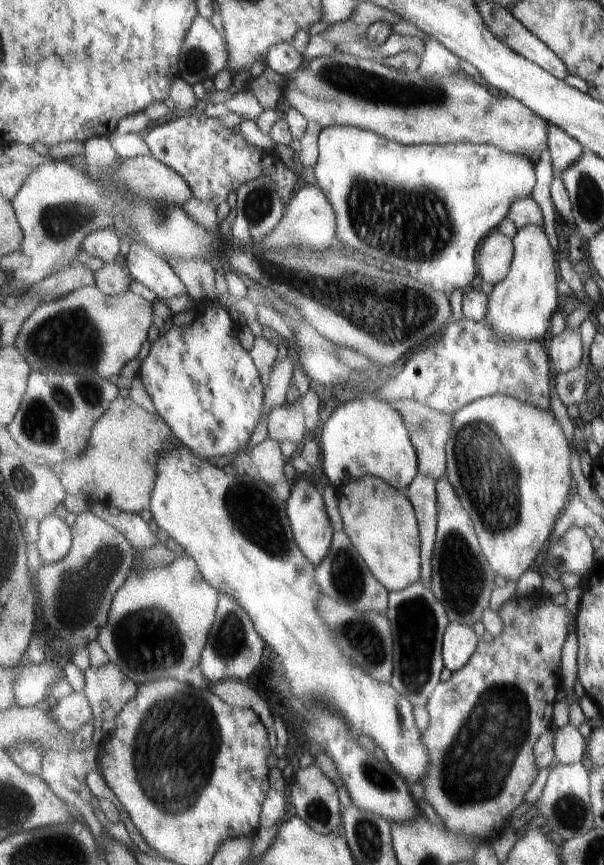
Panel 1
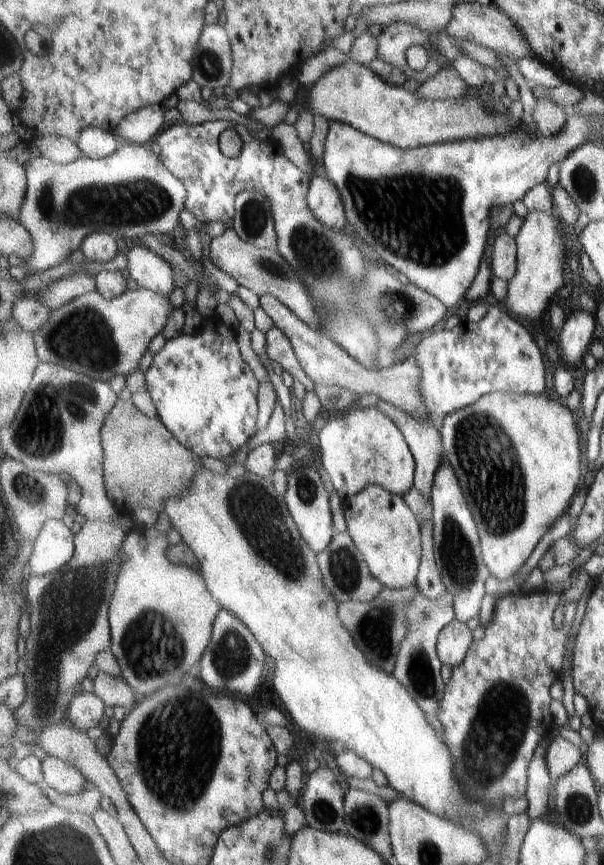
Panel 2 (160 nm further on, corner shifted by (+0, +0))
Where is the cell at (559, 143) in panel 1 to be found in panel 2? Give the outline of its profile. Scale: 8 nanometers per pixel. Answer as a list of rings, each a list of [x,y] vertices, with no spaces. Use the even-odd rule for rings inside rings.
[[[539,99],[535,105],[534,119],[545,138],[557,138],[567,128],[565,108],[553,100]]]

